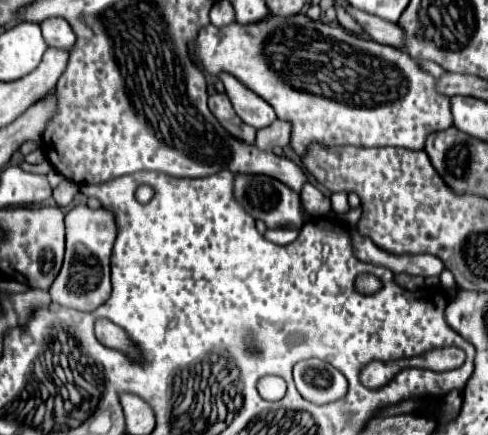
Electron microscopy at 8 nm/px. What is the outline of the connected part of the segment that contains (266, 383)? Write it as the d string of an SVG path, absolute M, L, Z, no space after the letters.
M273 375L261 377L257 391L267 401L279 401L285 395L285 381L281 377L273 377Z

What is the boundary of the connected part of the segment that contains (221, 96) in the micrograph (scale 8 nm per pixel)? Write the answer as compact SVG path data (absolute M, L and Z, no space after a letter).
M215 93L209 97L209 109L211 113L217 117L217 121L237 139L245 141L245 143L253 143L255 141L255 129L249 127L247 123L243 123L237 113L233 111L233 105L227 97L227 93Z

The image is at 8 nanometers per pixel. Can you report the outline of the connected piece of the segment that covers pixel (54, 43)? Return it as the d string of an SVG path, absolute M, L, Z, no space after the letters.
M49 17L47 21L39 23L43 39L47 41L49 47L59 47L59 49L71 49L75 45L75 33L71 25L61 19L61 17Z

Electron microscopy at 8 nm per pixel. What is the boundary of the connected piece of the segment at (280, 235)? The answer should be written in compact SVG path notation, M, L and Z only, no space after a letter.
M267 229L265 237L271 239L273 243L287 245L287 243L291 243L297 237L297 231L291 231L291 229Z

